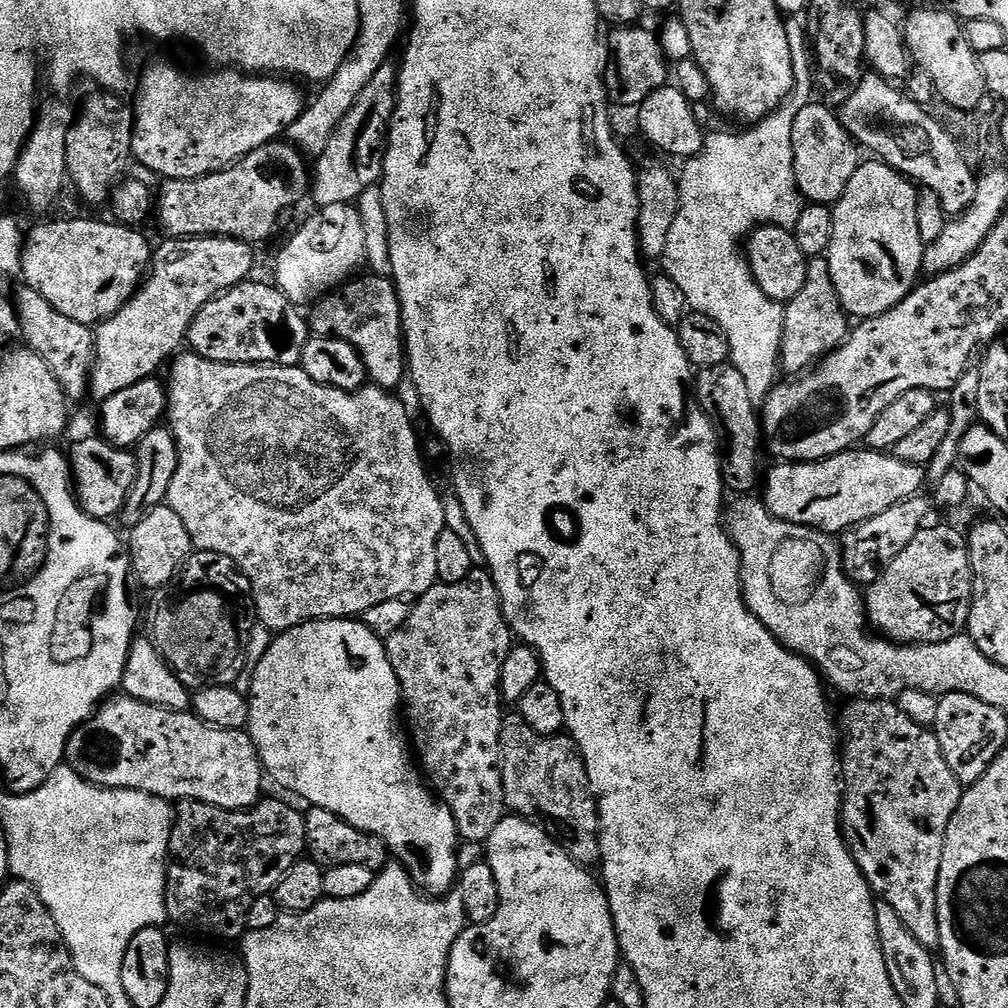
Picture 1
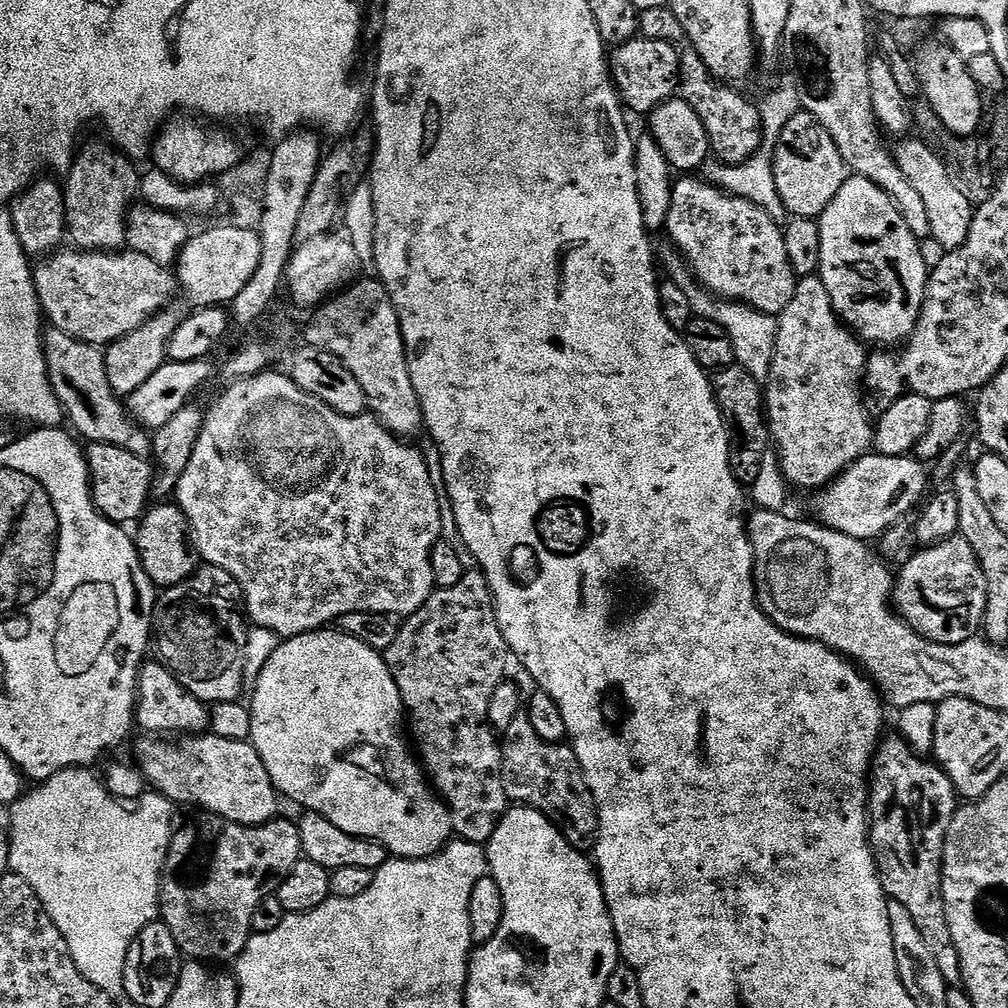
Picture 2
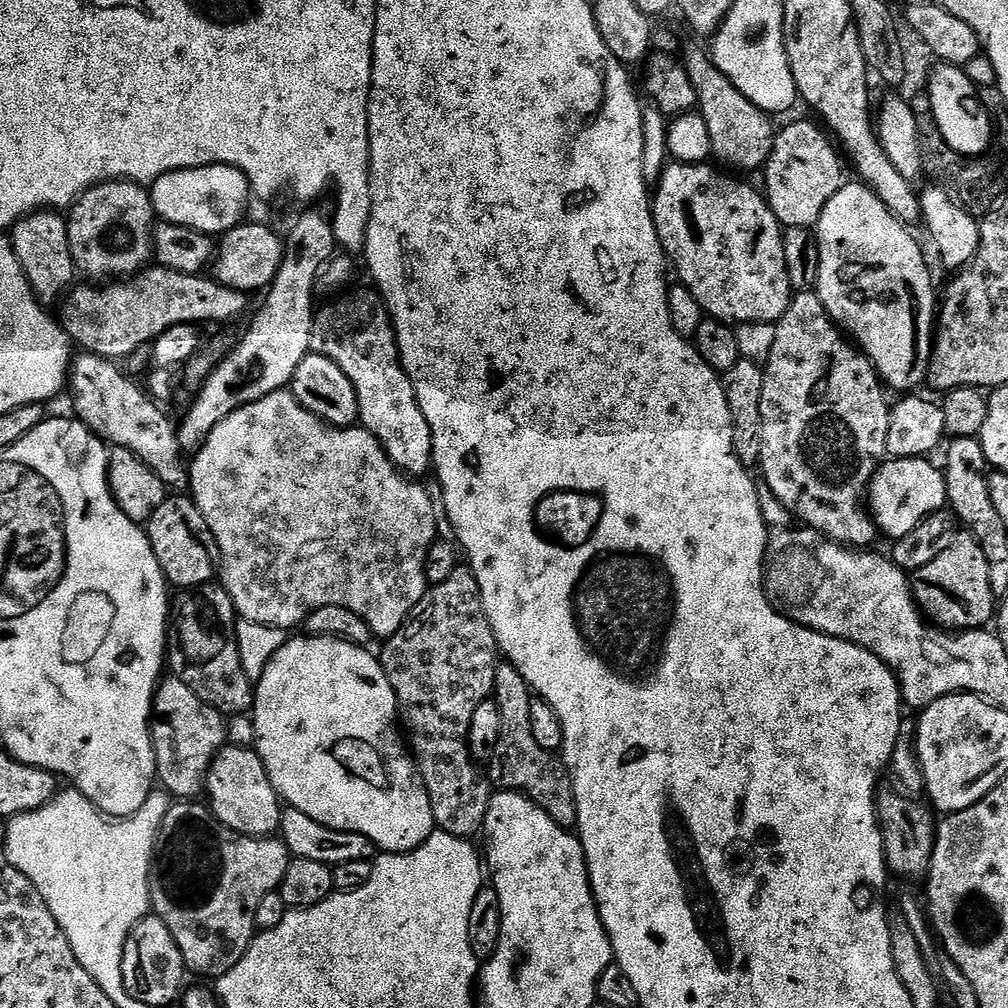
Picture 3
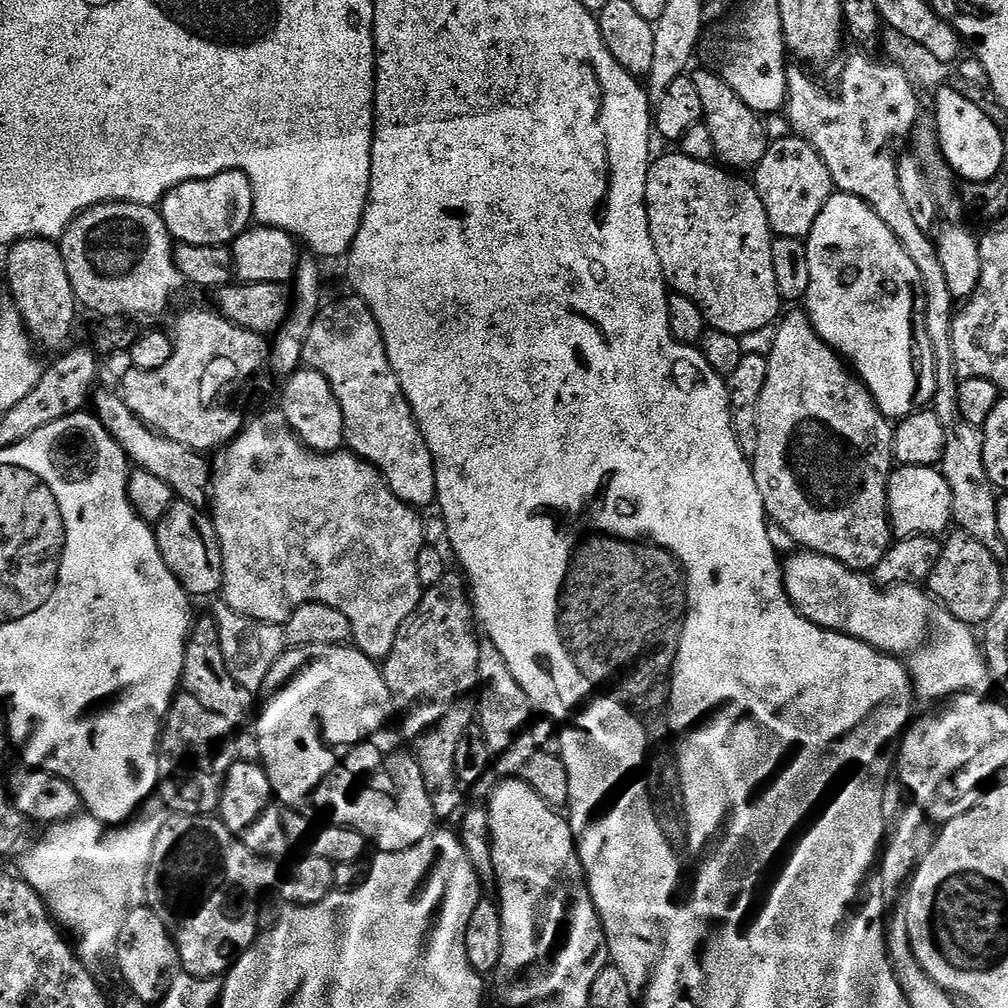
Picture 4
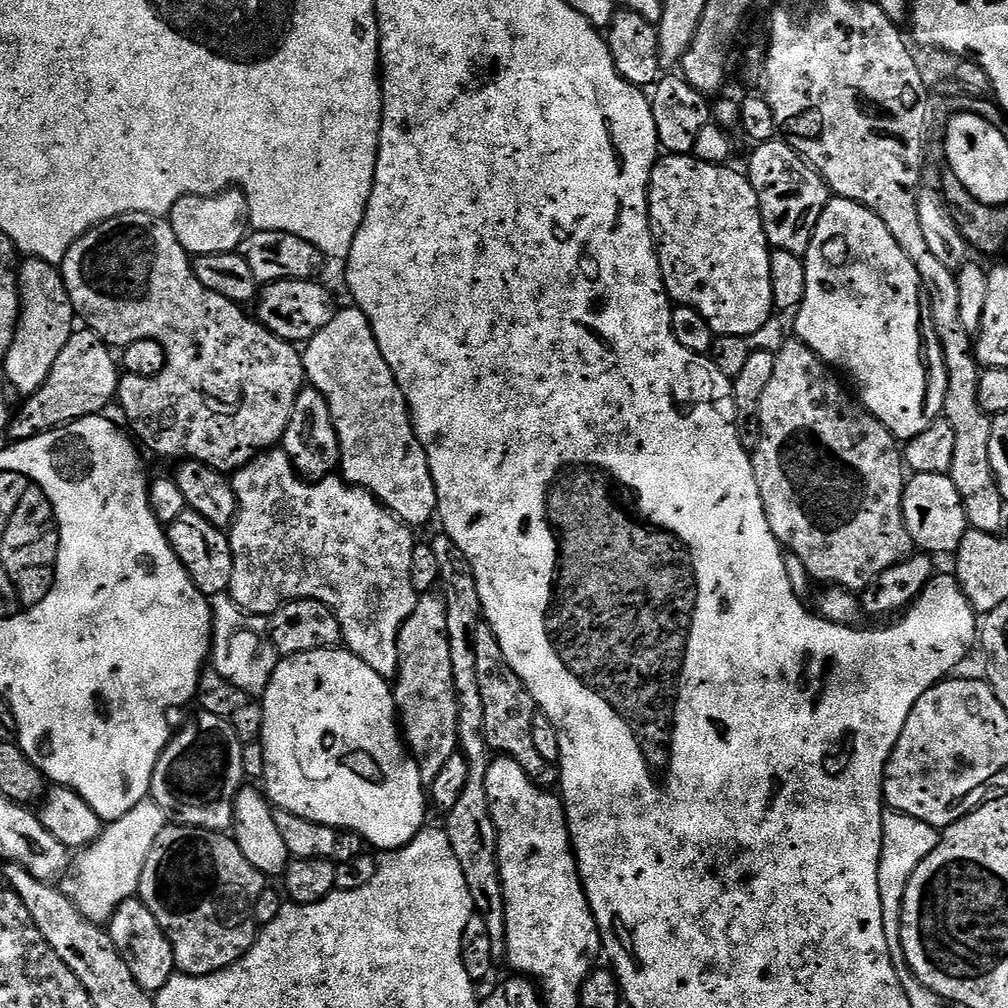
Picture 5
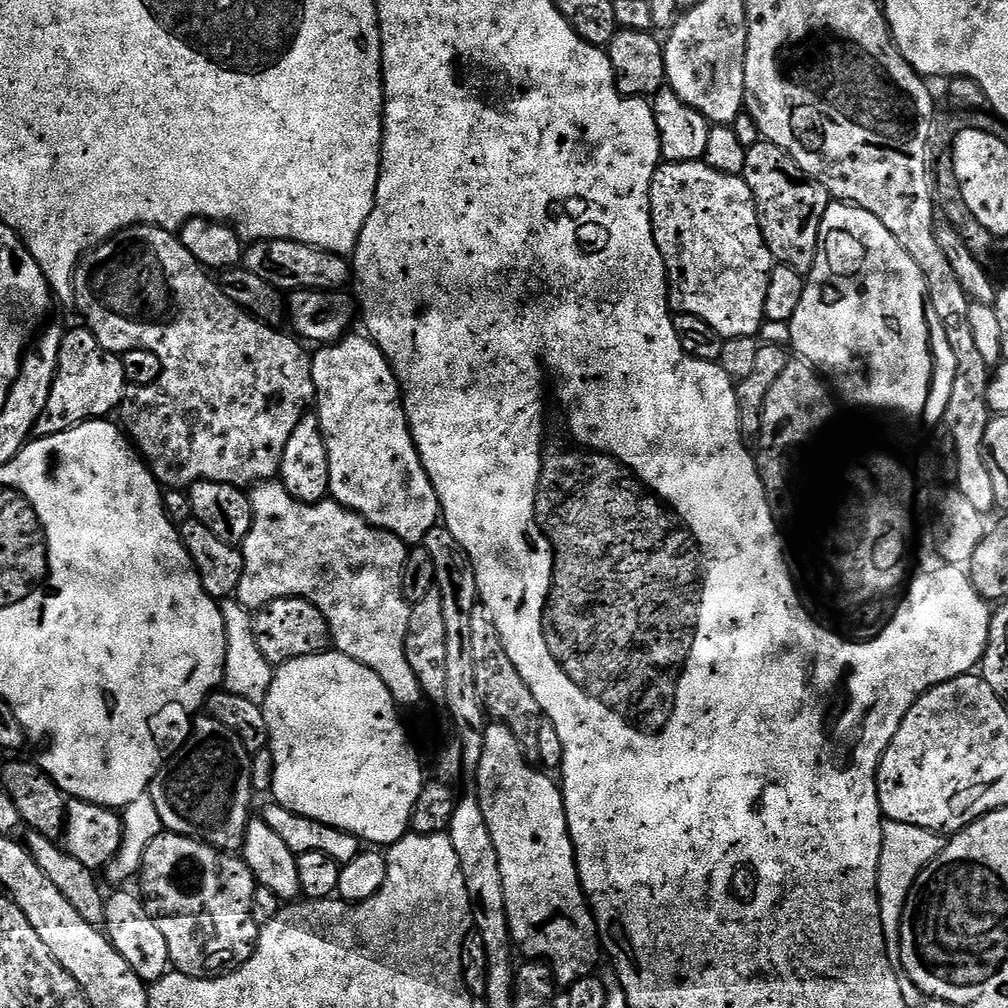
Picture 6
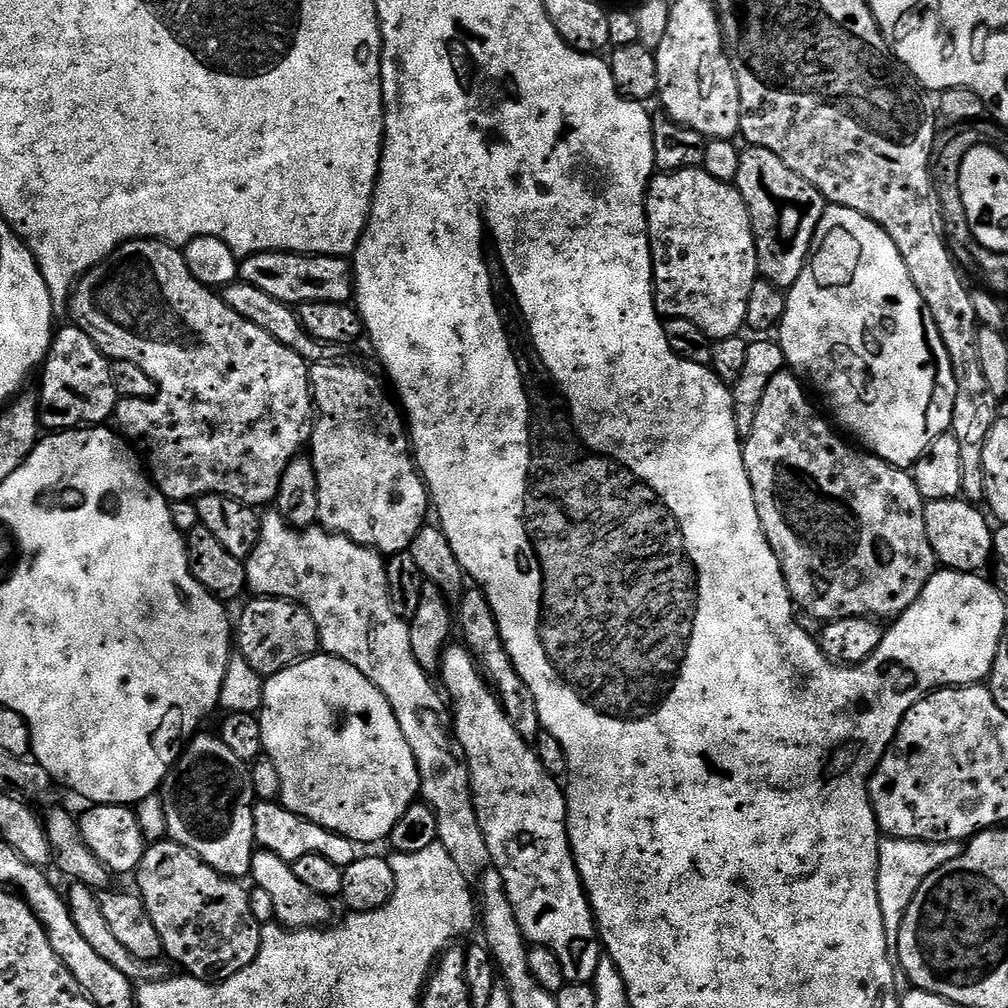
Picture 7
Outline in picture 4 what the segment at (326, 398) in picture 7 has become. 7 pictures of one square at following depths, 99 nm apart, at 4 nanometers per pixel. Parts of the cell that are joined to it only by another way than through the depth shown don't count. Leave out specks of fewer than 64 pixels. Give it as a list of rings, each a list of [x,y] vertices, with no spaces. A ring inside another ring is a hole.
[[[355,294],[333,304],[325,303],[304,339],[303,363],[330,382],[342,406],[347,451],[374,465],[402,502],[417,510],[431,505],[436,499],[432,455],[390,366],[382,330],[370,306]]]

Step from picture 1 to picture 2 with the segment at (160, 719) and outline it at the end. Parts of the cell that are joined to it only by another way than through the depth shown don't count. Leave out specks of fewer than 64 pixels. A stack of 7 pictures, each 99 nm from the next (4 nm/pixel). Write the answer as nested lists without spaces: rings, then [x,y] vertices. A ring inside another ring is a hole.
[[[148,734],[136,744],[135,767],[155,791],[173,805],[197,804],[197,809],[213,812],[242,826],[258,826],[277,819],[278,793],[270,774],[248,740],[232,741],[213,734],[192,734],[180,738],[157,738]]]

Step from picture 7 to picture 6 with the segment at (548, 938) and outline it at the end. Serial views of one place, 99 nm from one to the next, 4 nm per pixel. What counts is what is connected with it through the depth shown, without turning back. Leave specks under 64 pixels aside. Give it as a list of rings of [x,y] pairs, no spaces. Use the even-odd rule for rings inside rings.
[[[489,723],[485,730],[482,762],[474,769],[475,791],[486,826],[490,826],[490,838],[494,838],[494,850],[498,850],[512,943],[519,951],[521,948],[525,952],[525,957],[549,964],[557,981],[567,986],[578,982],[578,978],[593,975],[595,968],[592,967],[602,956],[602,945],[596,931],[596,919],[592,917],[592,909],[588,907],[576,869],[576,851],[568,833],[561,785],[557,781],[555,784],[547,771],[539,767],[531,768],[527,763],[531,764],[510,729],[504,724]]]

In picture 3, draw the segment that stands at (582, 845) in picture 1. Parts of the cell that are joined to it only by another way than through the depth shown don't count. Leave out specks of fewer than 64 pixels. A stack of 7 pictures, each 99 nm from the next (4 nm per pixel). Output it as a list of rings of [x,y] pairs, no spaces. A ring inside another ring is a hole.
[[[497,663],[494,699],[498,706],[498,715],[502,717],[502,730],[498,746],[487,765],[486,775],[497,789],[521,792],[542,810],[546,810],[546,814],[550,814],[554,822],[571,829],[576,822],[576,799],[572,779],[563,759],[555,752],[542,750],[534,734],[530,734],[530,702],[533,698],[532,689],[513,664]]]

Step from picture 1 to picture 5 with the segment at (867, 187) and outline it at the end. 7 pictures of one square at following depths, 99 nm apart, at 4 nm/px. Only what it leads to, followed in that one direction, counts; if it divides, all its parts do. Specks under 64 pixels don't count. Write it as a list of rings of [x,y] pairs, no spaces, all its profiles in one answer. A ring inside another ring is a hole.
[[[839,198],[829,199],[822,218],[818,218],[818,226],[814,230],[810,246],[802,259],[806,270],[806,294],[802,298],[800,307],[795,309],[794,312],[794,316],[796,316],[796,328],[794,324],[795,339],[802,341],[825,364],[833,369],[841,368],[856,383],[854,392],[859,403],[863,404],[864,409],[870,415],[878,418],[878,422],[886,428],[891,436],[895,436],[897,441],[907,442],[914,439],[918,434],[922,434],[922,426],[925,425],[922,424],[922,418],[920,418],[920,390],[922,390],[920,380],[922,380],[922,372],[920,372],[920,352],[916,352],[916,292],[926,292],[926,289],[918,270],[914,266],[914,262],[910,262],[910,258],[906,258],[902,246],[898,246],[898,242],[894,242],[894,234],[890,234],[890,230],[886,230],[882,218],[875,216],[869,208],[863,208],[860,204]]]

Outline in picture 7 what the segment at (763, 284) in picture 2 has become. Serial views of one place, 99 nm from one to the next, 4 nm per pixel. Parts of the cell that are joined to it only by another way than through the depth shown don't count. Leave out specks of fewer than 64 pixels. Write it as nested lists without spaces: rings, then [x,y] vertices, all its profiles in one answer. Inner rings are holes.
[[[703,167],[653,175],[646,201],[648,237],[652,243],[652,279],[656,311],[661,317],[694,322],[713,341],[737,335],[748,318],[750,290],[758,279],[756,235],[750,210],[735,183],[710,178]]]

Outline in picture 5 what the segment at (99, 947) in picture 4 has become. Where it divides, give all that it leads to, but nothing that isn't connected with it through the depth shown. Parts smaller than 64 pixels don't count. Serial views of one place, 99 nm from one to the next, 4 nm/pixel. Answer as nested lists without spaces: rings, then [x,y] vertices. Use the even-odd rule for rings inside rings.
[[[149,798],[138,802],[138,806],[134,806],[134,810],[130,810],[130,814],[126,814],[122,818],[111,821],[101,831],[100,836],[94,843],[88,845],[79,853],[80,856],[75,857],[74,872],[76,868],[76,877],[72,880],[72,888],[70,887],[70,895],[76,902],[76,908],[94,924],[101,926],[107,925],[112,919],[114,910],[122,903],[123,900],[133,899],[140,891],[140,879],[142,878],[142,870],[146,858],[150,858],[150,850],[154,846],[156,836],[162,834],[162,830],[166,826],[166,817],[162,806],[158,806],[155,800]]]

